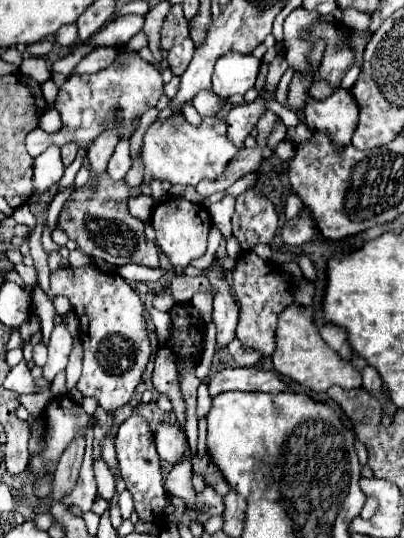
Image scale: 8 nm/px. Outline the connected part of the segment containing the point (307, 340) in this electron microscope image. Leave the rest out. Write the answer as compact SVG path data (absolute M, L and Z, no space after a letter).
M303 279L297 285L295 303L281 313L279 327L277 327L277 349L273 353L275 371L287 379L297 381L305 389L311 389L317 393L323 393L333 385L341 385L343 389L361 387L361 373L349 361L343 361L341 357L337 357L335 351L331 351L331 347L327 347L327 343L321 339L319 329L315 325L315 317L313 317L313 311L315 311L313 297L315 297L313 283Z

